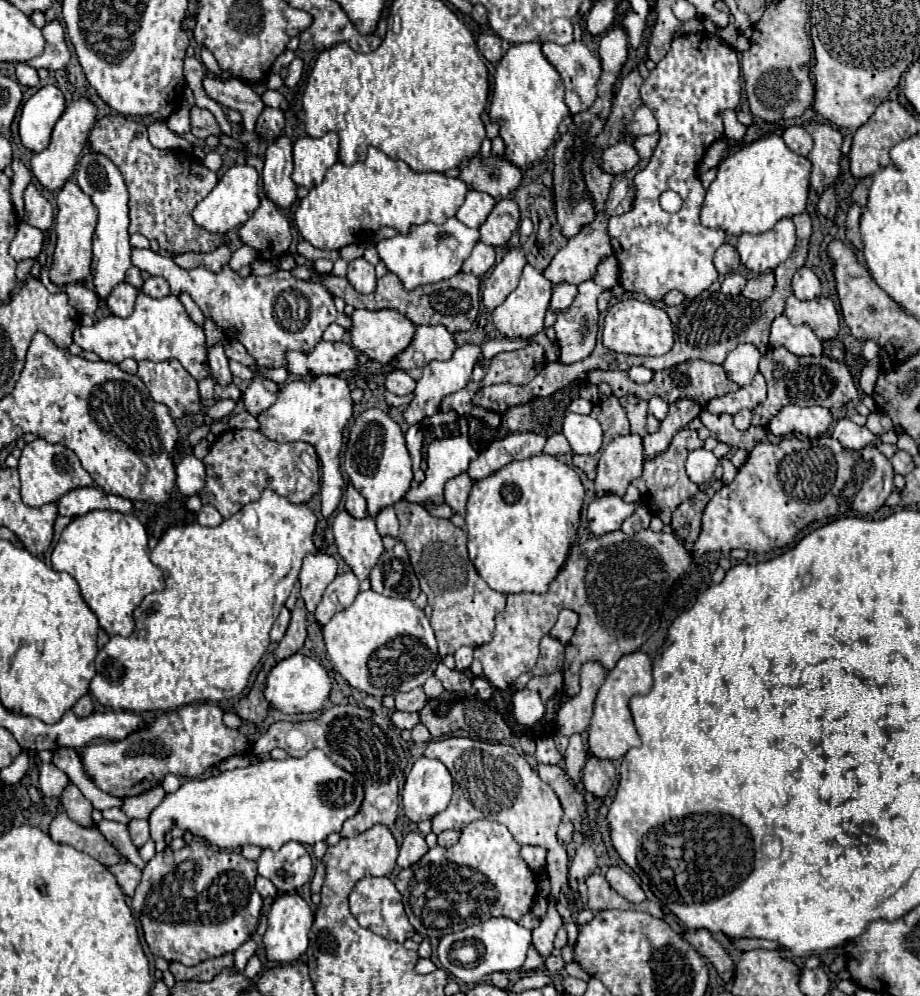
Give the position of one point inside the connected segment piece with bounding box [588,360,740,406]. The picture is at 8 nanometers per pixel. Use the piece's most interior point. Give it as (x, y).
(700, 381)

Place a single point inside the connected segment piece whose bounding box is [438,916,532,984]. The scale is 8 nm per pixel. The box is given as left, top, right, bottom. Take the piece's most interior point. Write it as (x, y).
(503, 943)

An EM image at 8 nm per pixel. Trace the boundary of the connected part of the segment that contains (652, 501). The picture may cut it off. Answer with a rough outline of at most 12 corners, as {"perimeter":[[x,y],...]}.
{"perimeter":[[680,430],[634,480],[654,516],[670,526],[674,508],[698,486],[684,462],[704,442]]}

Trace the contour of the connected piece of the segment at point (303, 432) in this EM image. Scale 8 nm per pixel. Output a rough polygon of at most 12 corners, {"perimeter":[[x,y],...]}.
{"perimeter":[[342,376],[286,382],[258,414],[260,434],[302,441],[322,464],[322,516],[344,488],[352,418]]}

